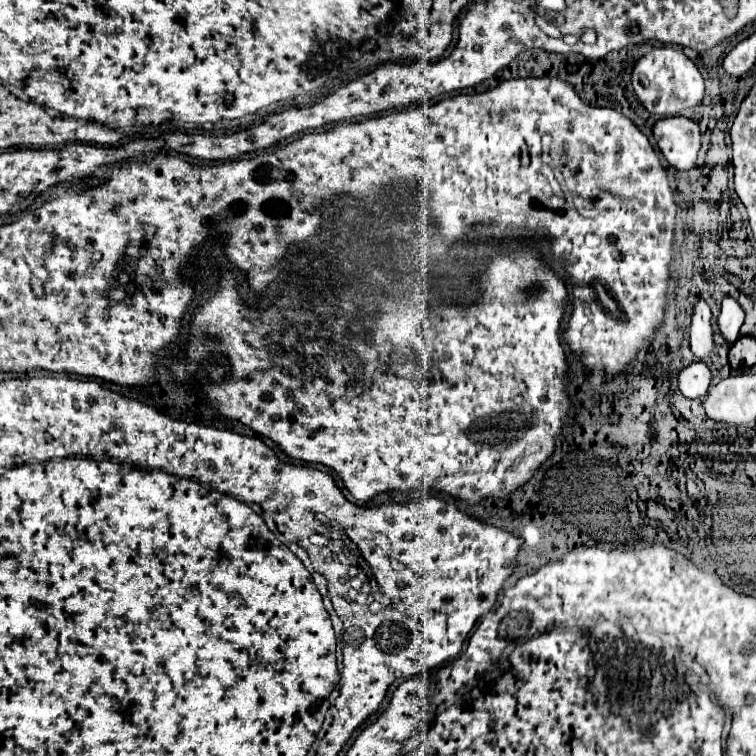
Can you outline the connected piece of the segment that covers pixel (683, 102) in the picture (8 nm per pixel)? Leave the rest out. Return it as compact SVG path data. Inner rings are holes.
M654 48L642 56L632 72L632 86L642 106L658 116L678 116L682 110L694 108L704 98L704 78L696 64L674 48Z

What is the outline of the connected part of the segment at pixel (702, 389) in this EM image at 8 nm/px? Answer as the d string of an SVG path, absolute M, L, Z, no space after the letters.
M696 362L686 366L680 376L678 376L678 384L680 384L680 392L686 398L702 398L712 382L712 372L704 362Z

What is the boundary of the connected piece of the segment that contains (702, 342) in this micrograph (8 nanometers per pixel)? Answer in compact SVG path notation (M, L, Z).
M700 300L694 306L694 316L692 316L692 328L690 328L690 348L692 354L698 360L704 360L706 356L712 354L716 342L714 342L714 326L712 326L712 314L710 308L704 300Z

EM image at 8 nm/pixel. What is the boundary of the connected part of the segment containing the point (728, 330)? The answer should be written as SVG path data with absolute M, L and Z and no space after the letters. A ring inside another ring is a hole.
M724 296L722 300L722 312L718 316L718 328L720 332L724 334L726 342L736 342L738 340L738 332L740 332L740 326L744 322L744 310L742 306L732 298L732 296Z

